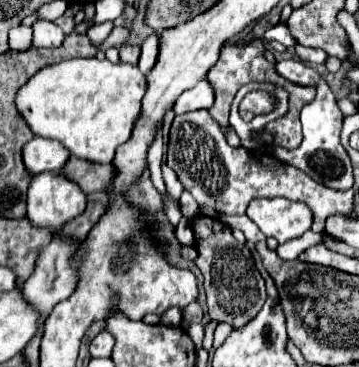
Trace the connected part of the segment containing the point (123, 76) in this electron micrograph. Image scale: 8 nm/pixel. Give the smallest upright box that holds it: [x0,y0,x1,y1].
[16,59,146,163]

